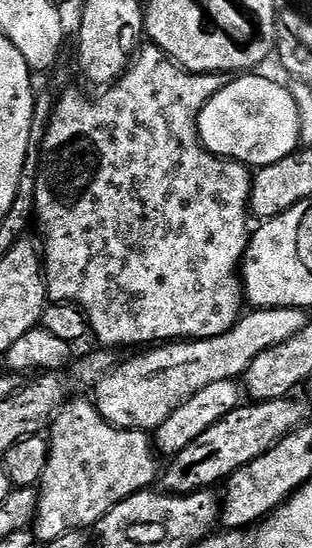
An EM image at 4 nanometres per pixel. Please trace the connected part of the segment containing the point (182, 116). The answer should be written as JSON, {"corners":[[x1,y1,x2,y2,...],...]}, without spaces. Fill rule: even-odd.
{"corners":[[157,45,143,46,141,50,135,54,131,64,127,67,126,72,118,78,117,83,105,88,101,92,99,99,89,99,82,91,66,91,63,95,57,96,54,112,50,118,48,129,44,133,44,141,42,142,42,156,40,156,40,165,38,166,38,180,36,181,36,189,34,190,34,219,36,220,36,231,42,234,40,238,40,254,42,256,42,274,46,276,46,294,50,303,74,303,82,310,82,314,86,316,86,321,92,335,99,339,101,346,106,349,119,349,118,347,138,347,143,345,162,345,167,341,193,341,195,339,211,339,212,337,220,337,224,333,228,333,237,325,238,320,244,314,244,292,242,289,242,280,240,278,240,268,242,259,246,255,246,247,250,243,252,234,252,214,250,212,250,187,252,180,251,168,244,163,238,163,235,159,221,159,218,155,213,155,208,151,202,143,202,138,198,136,198,118,204,109,204,105,208,105,208,101,212,101,212,97,216,93,220,93,226,86,228,79,225,74,217,75,199,75,185,70,178,66,175,60,171,59,169,54,163,48]]}

